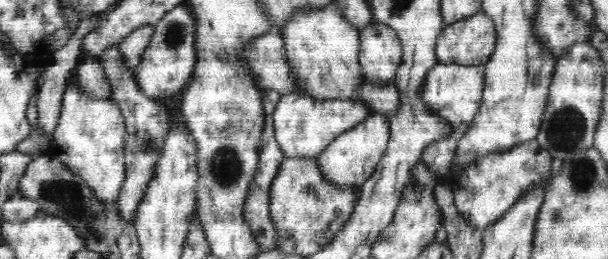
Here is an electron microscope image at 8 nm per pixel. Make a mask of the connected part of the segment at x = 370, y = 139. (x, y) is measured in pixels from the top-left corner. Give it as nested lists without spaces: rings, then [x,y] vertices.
[[[371,112],[369,117],[361,121],[360,125],[345,131],[343,135],[331,141],[331,144],[317,157],[319,170],[324,174],[326,181],[340,187],[349,185],[352,189],[356,189],[359,196],[362,186],[375,173],[376,165],[385,154],[389,139],[390,121],[388,117]]]

